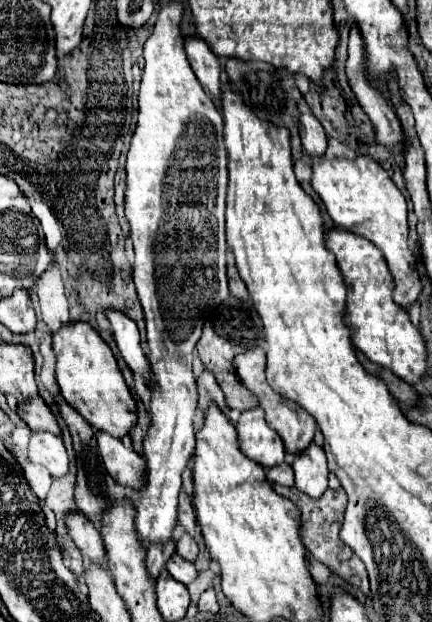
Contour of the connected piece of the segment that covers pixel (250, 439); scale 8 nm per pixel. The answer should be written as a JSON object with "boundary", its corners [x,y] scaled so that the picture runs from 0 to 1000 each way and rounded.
{"boundary":[[[609,656],[558,662],[558,672],[549,678],[549,701],[558,727],[613,752],[641,749],[660,740],[655,707],[613,678]]]}

